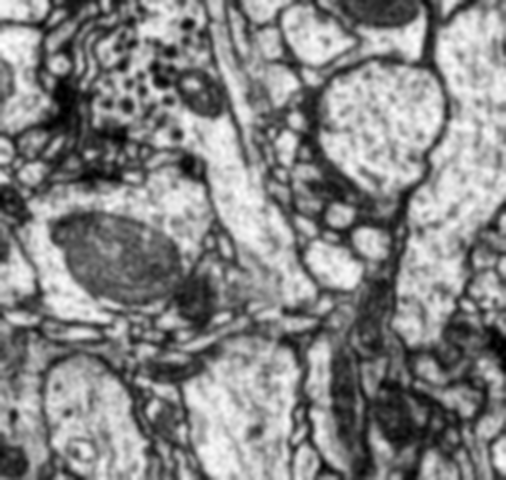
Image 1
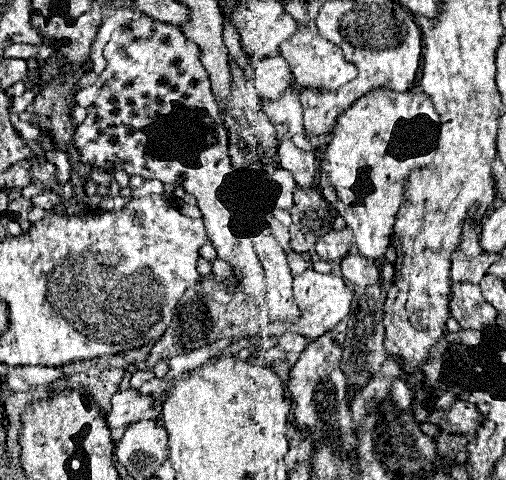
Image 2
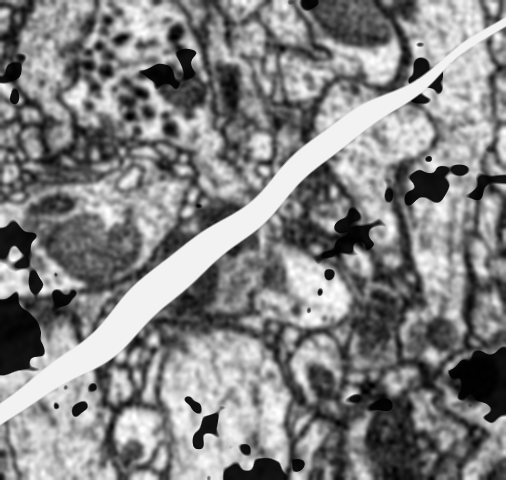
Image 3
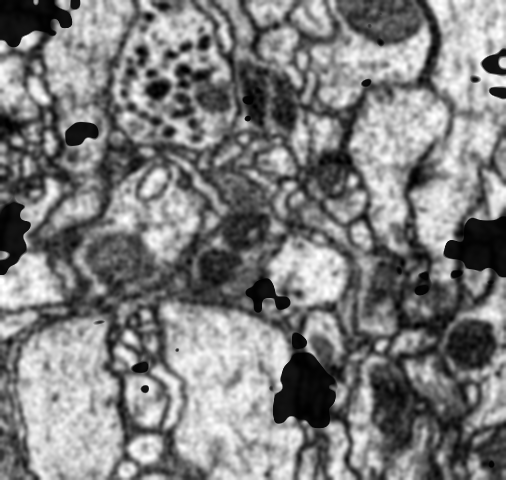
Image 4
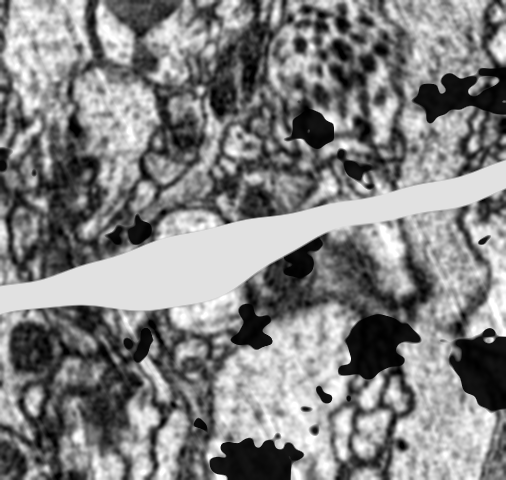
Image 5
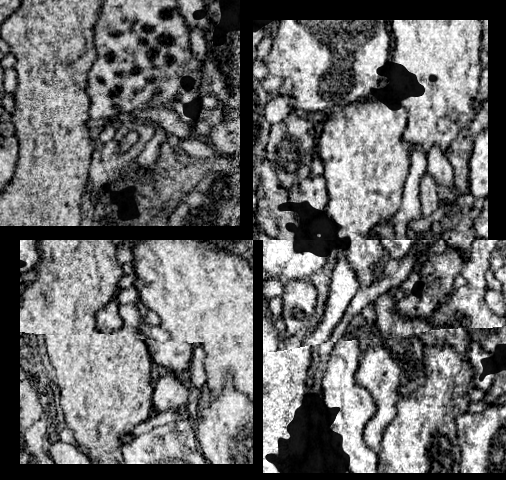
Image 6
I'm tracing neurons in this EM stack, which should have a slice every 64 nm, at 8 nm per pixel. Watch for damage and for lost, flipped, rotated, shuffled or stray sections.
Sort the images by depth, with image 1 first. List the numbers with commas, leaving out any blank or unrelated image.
1, 2, 3, 4, 5, 6

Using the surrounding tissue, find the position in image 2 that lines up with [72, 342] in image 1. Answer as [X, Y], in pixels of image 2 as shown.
[51, 391]

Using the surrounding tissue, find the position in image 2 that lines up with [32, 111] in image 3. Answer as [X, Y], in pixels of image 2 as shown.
[41, 148]

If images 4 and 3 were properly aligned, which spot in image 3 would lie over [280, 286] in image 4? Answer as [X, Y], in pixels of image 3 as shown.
[273, 300]

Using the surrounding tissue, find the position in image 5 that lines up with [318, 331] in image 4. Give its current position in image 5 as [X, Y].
[188, 357]

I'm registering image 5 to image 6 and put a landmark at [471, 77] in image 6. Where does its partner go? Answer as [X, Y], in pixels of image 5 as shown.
[14, 38]

